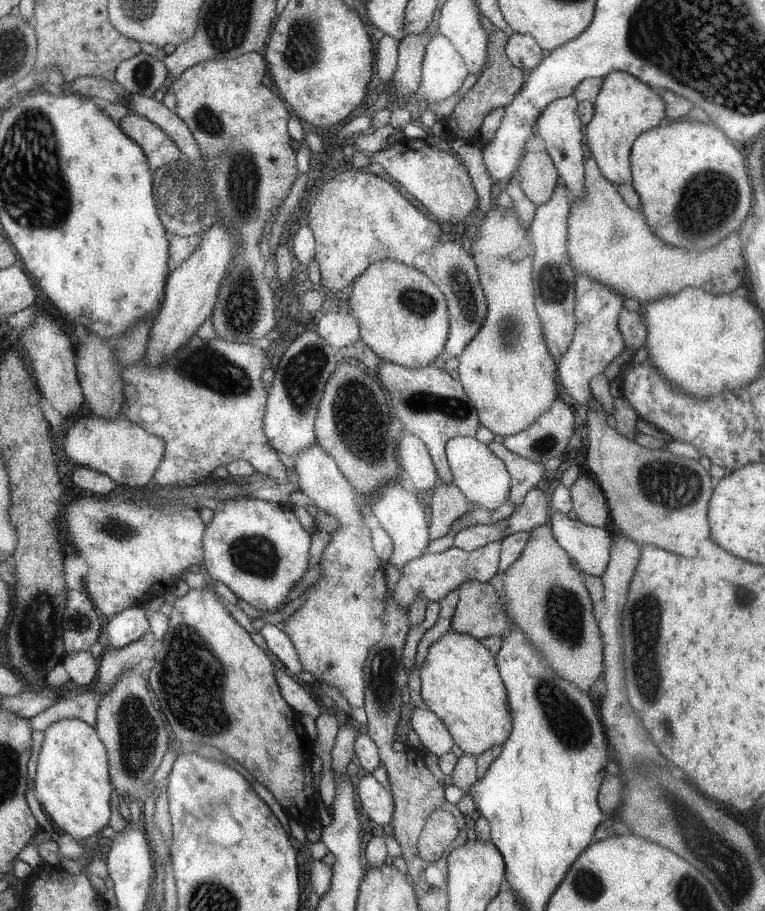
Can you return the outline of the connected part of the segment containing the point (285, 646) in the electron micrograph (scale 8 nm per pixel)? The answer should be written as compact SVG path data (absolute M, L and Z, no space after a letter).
M265 623L259 630L259 634L265 640L267 648L285 666L289 674L297 675L302 671L301 662L299 662L295 648L293 648L293 643L279 625Z

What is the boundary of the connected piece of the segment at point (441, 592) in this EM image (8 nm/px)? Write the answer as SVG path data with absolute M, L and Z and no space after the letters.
M500 540L489 542L472 551L464 551L460 548L449 547L441 553L426 552L419 558L405 562L401 566L400 580L397 580L391 598L397 602L397 606L409 610L411 602L419 596L423 596L426 602L437 602L451 590L455 590L464 580L473 579L482 583L487 581L497 572L500 559Z

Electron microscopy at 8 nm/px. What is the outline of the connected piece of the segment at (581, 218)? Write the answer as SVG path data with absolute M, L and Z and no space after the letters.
M593 156L583 161L583 184L585 190L581 194L581 200L579 202L573 200L567 214L567 258L576 274L583 274L599 282L601 286L611 288L623 299L633 298L639 305L661 296L673 296L685 287L699 288L715 296L715 294L731 293L739 284L743 284L741 280L745 276L745 263L741 256L741 242L737 230L733 230L727 238L723 238L709 250L691 250L691 252L681 250L657 238L647 226L643 213L640 210L631 210L623 202L616 186L601 176Z

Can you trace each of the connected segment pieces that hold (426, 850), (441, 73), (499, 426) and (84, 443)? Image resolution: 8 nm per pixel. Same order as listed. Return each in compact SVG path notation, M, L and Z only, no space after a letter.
M440 810L431 812L418 836L416 845L419 858L426 863L437 861L457 832L457 820L451 814Z
M438 32L430 38L424 50L416 96L429 104L441 102L459 90L469 72L455 46Z
M495 206L489 208L479 224L477 234L470 239L470 254L477 268L479 282L486 298L486 314L481 328L471 338L457 357L458 381L465 394L473 402L480 426L489 429L495 436L505 437L521 432L529 424L547 412L555 398L561 395L557 382L556 360L545 348L541 336L541 322L535 312L533 298L533 280L531 276L531 242L525 238L525 230L519 226L519 220L511 208Z
M87 414L77 418L67 430L63 439L63 450L67 458L77 466L105 473L117 485L142 488L152 485L151 476L161 462L164 444L159 436L145 432L138 424L129 422L123 416L105 420L97 415Z

